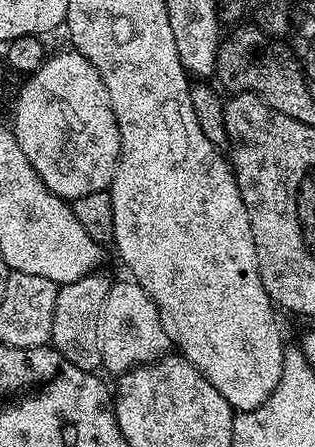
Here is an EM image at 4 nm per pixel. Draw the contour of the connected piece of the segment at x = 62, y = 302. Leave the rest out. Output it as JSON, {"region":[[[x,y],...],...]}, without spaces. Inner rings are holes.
{"region":[[[94,271],[76,282],[60,285],[56,291],[55,318],[52,319],[50,343],[57,352],[81,370],[98,371],[102,367],[102,352],[99,350],[99,313],[112,279],[101,271]]]}

